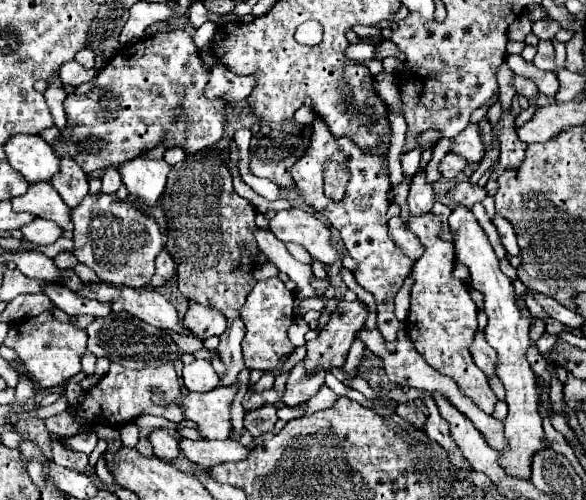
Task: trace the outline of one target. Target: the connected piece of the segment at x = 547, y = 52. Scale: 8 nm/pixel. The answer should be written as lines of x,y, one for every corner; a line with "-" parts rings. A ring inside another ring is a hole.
552,42
538,44
538,54
532,60
532,64
540,70
554,70
554,46
552,46

